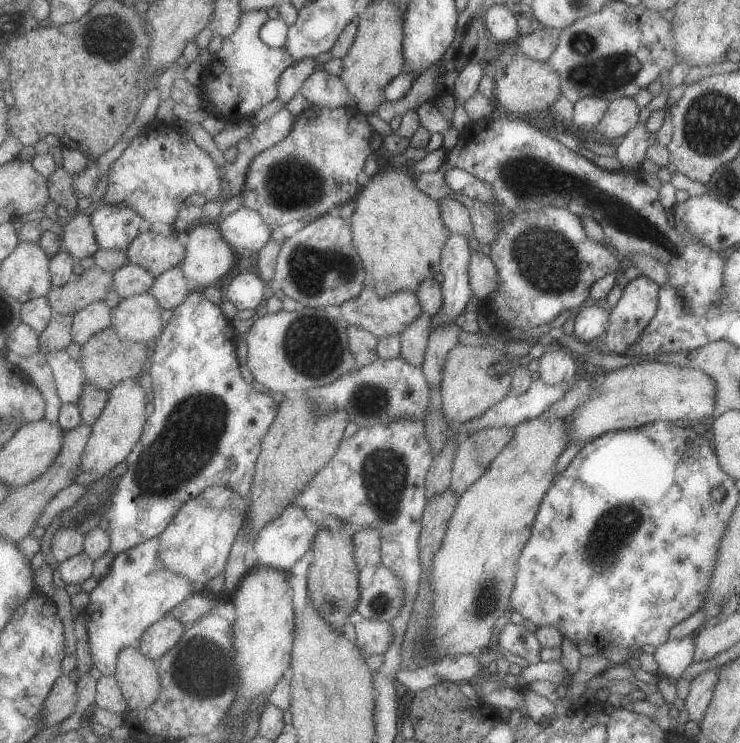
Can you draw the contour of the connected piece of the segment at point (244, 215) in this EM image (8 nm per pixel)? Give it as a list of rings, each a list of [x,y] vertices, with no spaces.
[[[243,206],[218,222],[226,240],[240,253],[252,250],[256,256],[272,240],[273,228],[254,208]]]

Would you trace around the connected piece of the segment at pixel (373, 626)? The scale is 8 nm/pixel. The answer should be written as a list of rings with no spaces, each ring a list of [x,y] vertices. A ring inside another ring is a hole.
[[[362,619],[355,624],[360,648],[366,656],[386,654],[392,644],[392,626],[389,621]]]

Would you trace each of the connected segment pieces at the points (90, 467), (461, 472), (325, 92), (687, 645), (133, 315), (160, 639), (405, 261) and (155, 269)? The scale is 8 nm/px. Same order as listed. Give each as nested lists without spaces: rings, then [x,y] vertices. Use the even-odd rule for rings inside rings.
[[[139,379],[122,382],[120,386],[111,390],[112,400],[102,413],[100,420],[95,424],[94,432],[88,443],[83,472],[98,474],[98,476],[109,476],[118,464],[127,458],[137,449],[142,442],[146,425],[149,424],[148,412],[148,392],[142,386]]]
[[[486,428],[474,432],[458,444],[452,460],[451,486],[460,498],[480,478],[487,466],[514,436],[514,428]]]
[[[326,69],[316,71],[304,85],[303,96],[316,106],[335,109],[357,108],[356,100],[350,96],[344,82],[338,81],[338,77],[330,74]]]
[[[692,632],[682,639],[670,639],[656,647],[654,658],[658,662],[660,677],[676,680],[694,661],[694,640],[697,632]]]
[[[152,293],[133,296],[113,309],[113,325],[126,342],[155,344],[167,327],[162,320],[164,309],[162,302]]]
[[[174,614],[164,617],[146,632],[141,644],[142,652],[154,661],[160,662],[170,650],[174,650],[174,647],[178,646],[188,627]]]
[[[386,167],[373,177],[365,179],[362,194],[358,195],[352,222],[353,240],[360,252],[366,271],[370,271],[374,287],[382,298],[401,290],[417,293],[428,278],[441,270],[442,250],[450,240],[451,232],[441,217],[439,201],[418,190],[416,179],[405,168]]]
[[[151,230],[146,231],[134,240],[128,250],[132,263],[145,266],[157,277],[181,266],[189,253],[187,246],[178,240],[176,231],[168,236]]]

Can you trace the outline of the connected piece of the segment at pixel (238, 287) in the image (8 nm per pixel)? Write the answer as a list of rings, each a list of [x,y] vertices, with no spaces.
[[[260,273],[239,274],[228,286],[227,297],[240,310],[256,310],[266,298],[268,282]]]

